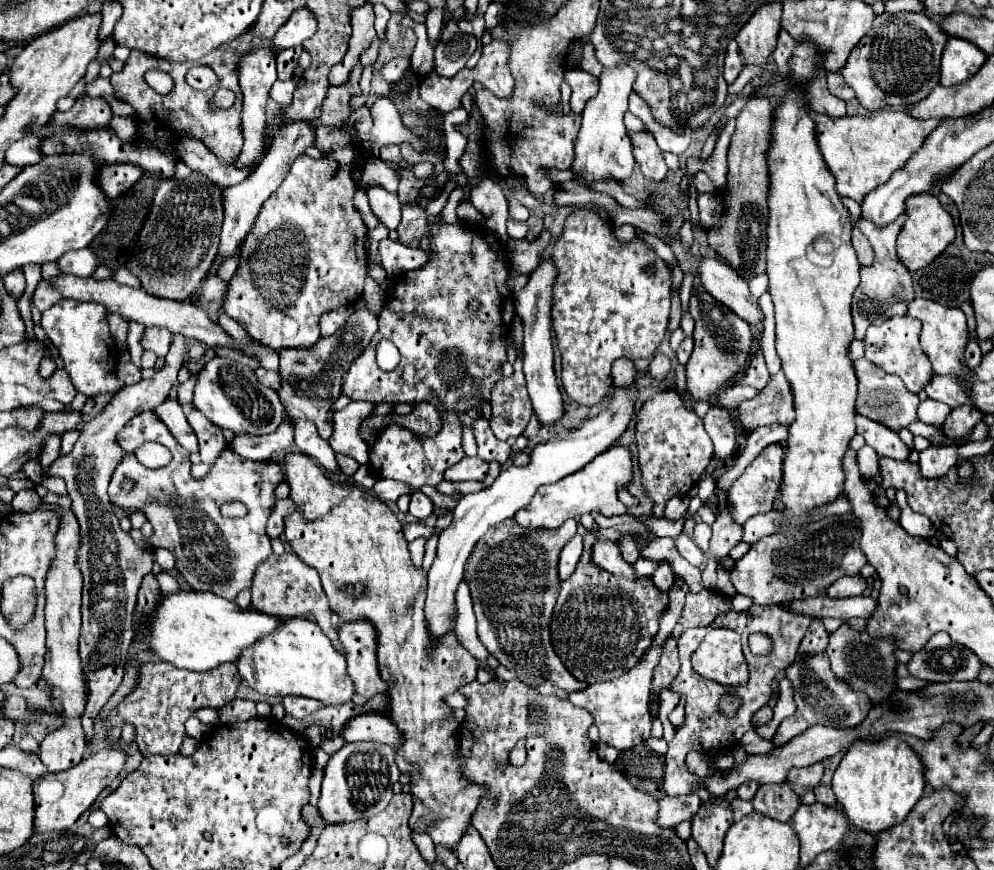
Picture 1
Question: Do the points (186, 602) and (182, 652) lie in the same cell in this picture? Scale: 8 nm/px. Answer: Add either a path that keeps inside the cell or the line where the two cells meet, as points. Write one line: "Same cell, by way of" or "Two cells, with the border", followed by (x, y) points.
Same cell, by way of (188, 627)

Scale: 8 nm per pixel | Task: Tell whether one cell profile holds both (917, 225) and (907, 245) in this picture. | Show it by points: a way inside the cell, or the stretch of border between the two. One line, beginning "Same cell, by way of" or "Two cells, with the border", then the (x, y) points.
Same cell, by way of (919, 239)

